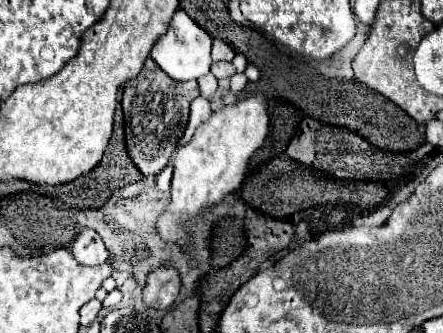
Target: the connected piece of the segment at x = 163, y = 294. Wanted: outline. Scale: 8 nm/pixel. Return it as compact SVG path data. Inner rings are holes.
M156 268L148 274L148 282L144 286L144 302L150 308L166 310L174 304L180 292L180 272L176 268Z

